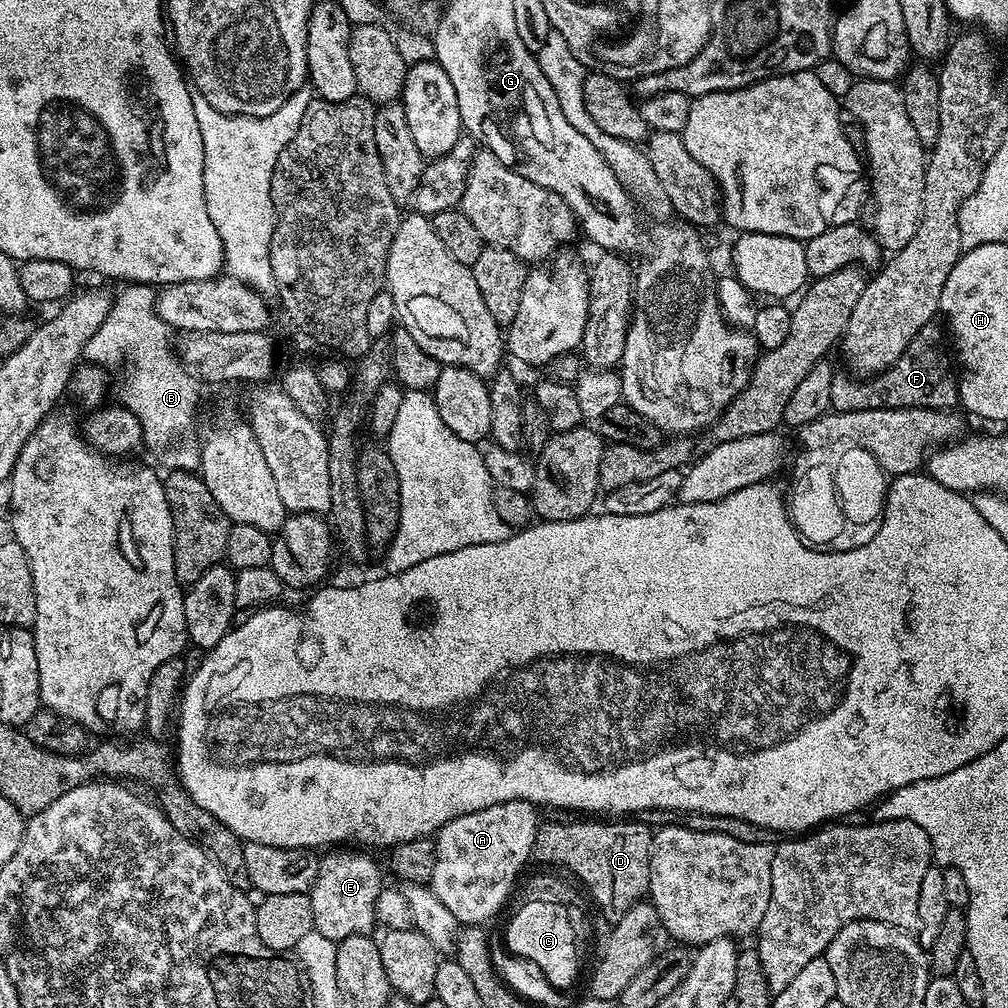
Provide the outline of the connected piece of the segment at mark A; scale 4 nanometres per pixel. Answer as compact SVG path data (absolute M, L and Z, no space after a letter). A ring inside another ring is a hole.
M511 800L498 806L486 806L486 810L462 814L435 833L436 861L430 887L438 902L442 902L442 906L446 906L446 910L450 910L450 914L454 914L454 918L461 925L487 925L487 920L498 915L500 907L507 902L516 879L517 884L521 879L520 871L523 870L524 863L528 859L531 861L534 856L538 827L536 812L537 809L525 800Z

